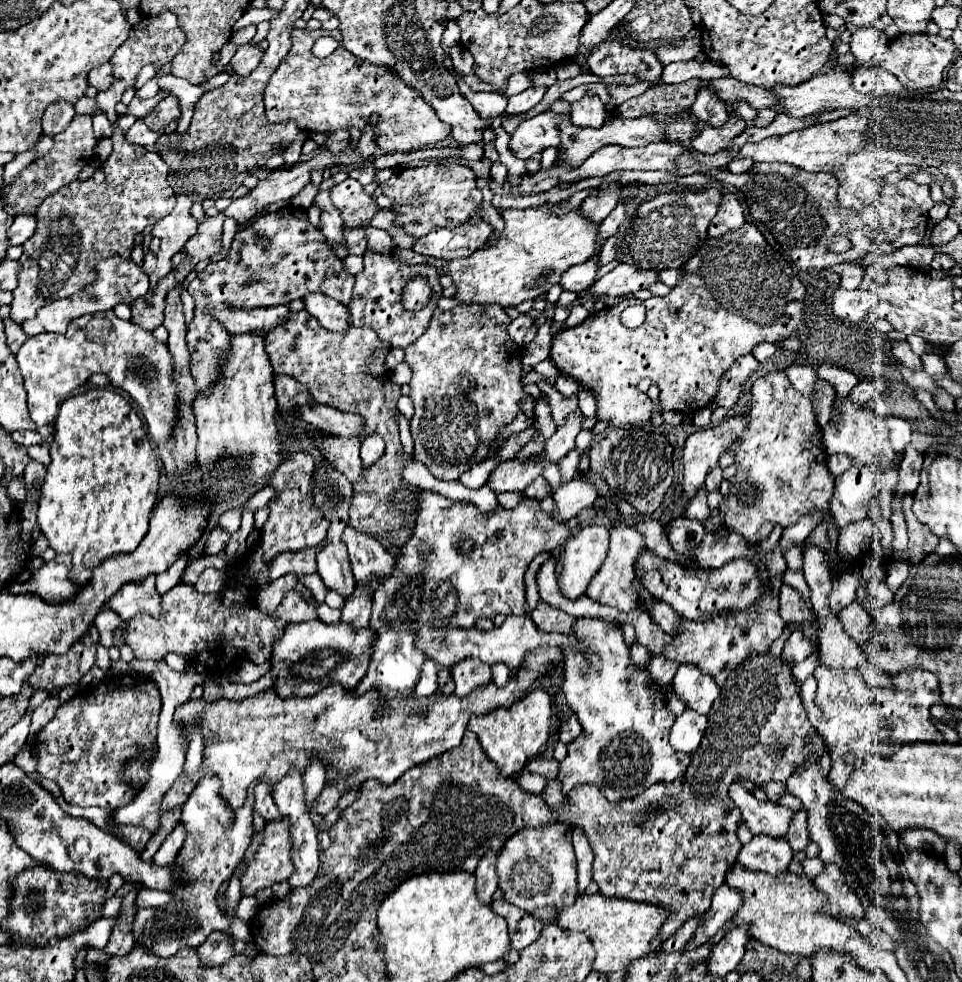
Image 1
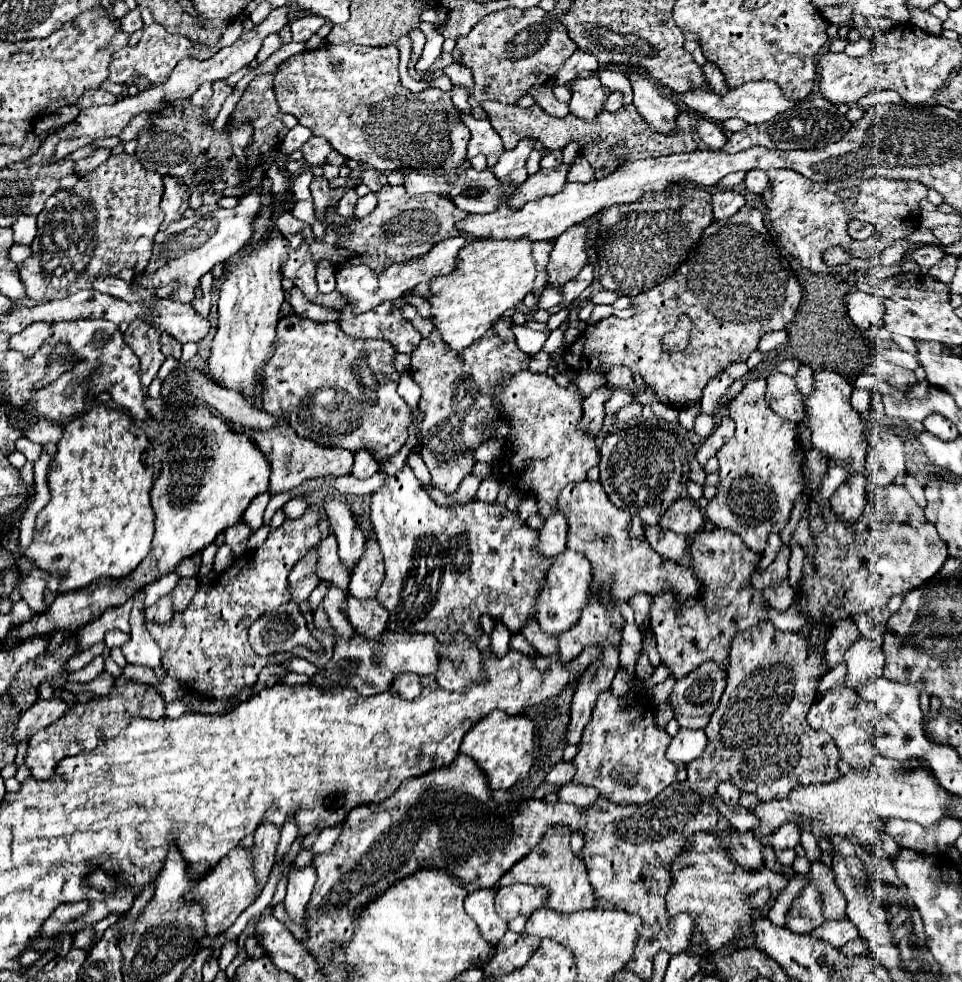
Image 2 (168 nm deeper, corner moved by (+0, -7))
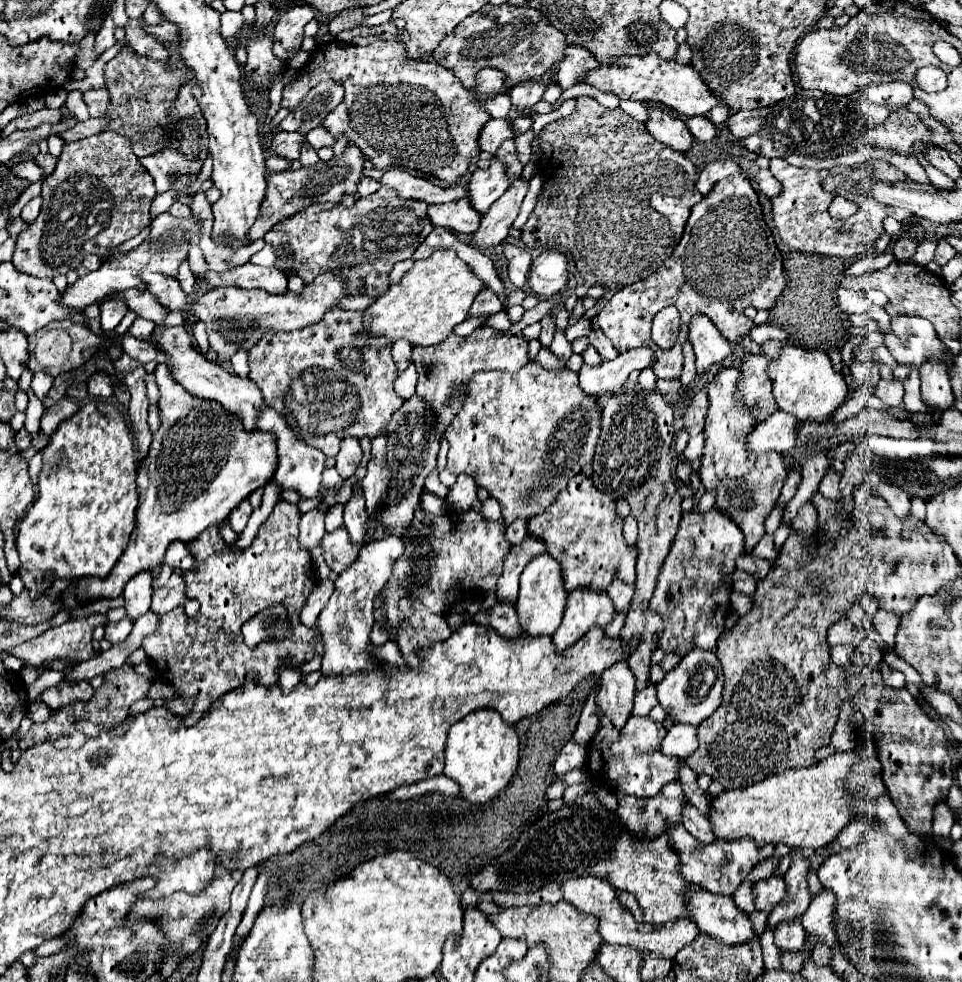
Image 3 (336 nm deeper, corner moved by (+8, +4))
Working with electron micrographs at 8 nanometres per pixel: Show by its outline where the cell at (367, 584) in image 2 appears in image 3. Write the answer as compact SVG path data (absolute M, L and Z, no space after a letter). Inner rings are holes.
M353 491L351 499L345 505L345 529L355 545L363 545L367 539L367 513L365 513L365 499L361 493Z

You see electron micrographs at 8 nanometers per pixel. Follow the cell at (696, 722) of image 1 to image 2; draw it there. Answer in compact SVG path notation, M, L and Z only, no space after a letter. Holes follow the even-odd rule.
M681 728L679 734L671 740L667 748L667 758L677 764L689 764L703 754L707 746L707 736L703 730L685 730Z

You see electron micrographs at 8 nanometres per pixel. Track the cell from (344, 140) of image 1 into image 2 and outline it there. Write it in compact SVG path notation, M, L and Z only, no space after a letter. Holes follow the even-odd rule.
M313 136L309 138L301 148L301 154L303 154L303 160L309 164L309 166L323 166L325 160L327 160L327 154L333 150L325 140Z

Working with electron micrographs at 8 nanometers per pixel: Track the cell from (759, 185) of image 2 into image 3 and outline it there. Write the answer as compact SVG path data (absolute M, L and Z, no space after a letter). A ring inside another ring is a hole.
M759 169L753 181L755 181L757 187L759 187L765 195L769 195L769 197L779 195L779 191L781 191L781 185L777 185L777 179L769 173L769 169Z

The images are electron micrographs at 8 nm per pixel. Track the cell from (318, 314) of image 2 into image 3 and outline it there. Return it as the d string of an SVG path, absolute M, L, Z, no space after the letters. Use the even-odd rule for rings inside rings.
M245 263L237 269L215 273L205 271L203 281L209 289L215 287L241 287L241 289L265 289L267 293L285 293L287 291L287 275L275 267L261 267L253 263Z

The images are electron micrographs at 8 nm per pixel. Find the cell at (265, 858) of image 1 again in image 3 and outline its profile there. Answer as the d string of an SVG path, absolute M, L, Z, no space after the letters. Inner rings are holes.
M219 861L217 867L215 867L213 881L201 893L197 893L197 895L173 893L171 897L163 897L163 899L157 899L157 901L139 899L131 909L131 919L135 919L135 915L137 915L137 917L147 917L147 919L159 921L165 935L169 937L167 951L169 953L177 951L177 953L183 953L183 955L191 955L201 947L201 943L217 927L219 919L229 911L229 895L231 895L233 887L235 887L235 881L233 881L231 873Z

